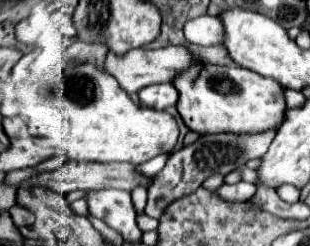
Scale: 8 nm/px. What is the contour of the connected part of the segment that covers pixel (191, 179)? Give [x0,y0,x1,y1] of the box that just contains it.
[145,129,277,219]

